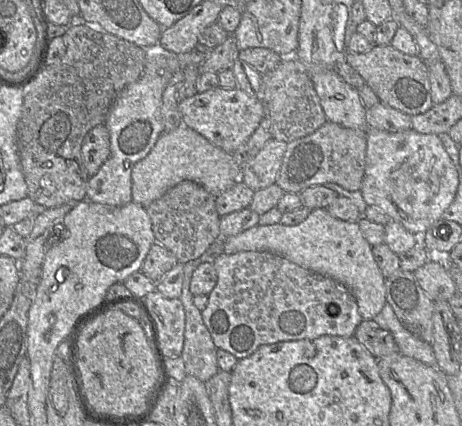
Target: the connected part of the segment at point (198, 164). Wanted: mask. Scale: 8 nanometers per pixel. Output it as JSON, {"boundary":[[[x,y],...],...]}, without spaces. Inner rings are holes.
{"boundary":[[[181,124],[172,131],[163,132],[149,154],[138,161],[132,168],[132,202],[146,208],[152,202],[161,198],[176,184],[189,180],[201,185],[215,197],[221,195],[240,179],[241,166],[232,153],[214,146],[198,132]]]}

